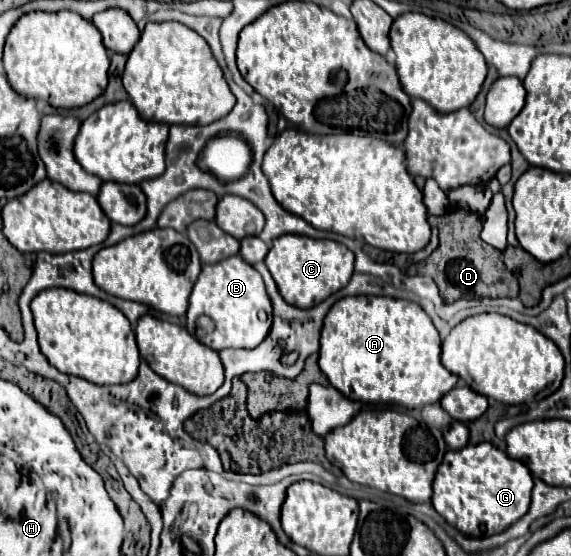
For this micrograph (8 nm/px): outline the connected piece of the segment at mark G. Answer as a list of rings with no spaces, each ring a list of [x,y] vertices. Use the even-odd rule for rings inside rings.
[[[468,444],[462,450],[448,450],[436,472],[432,504],[436,512],[462,534],[484,538],[504,532],[530,508],[532,474],[520,460],[508,458],[496,446]]]

